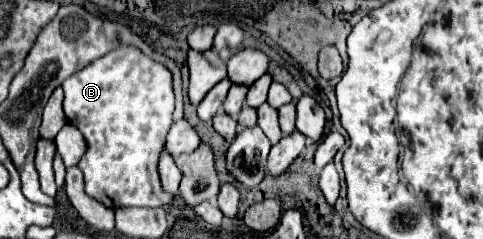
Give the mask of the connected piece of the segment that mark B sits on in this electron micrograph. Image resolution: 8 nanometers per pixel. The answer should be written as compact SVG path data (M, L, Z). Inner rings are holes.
M121 44L115 50L107 52L105 56L89 62L79 72L71 74L63 82L65 100L63 110L67 122L77 126L85 140L87 152L79 162L79 168L85 174L85 192L103 202L109 208L119 206L167 206L177 196L169 194L161 188L159 174L157 174L157 160L161 150L165 148L165 136L173 122L173 76L171 72L151 58L147 58L139 48Z

